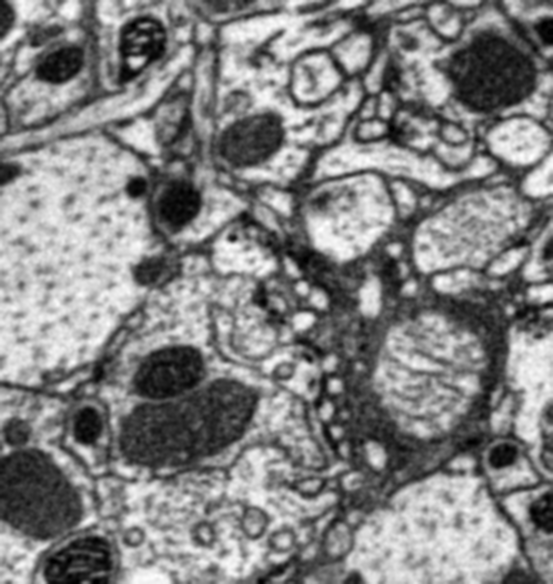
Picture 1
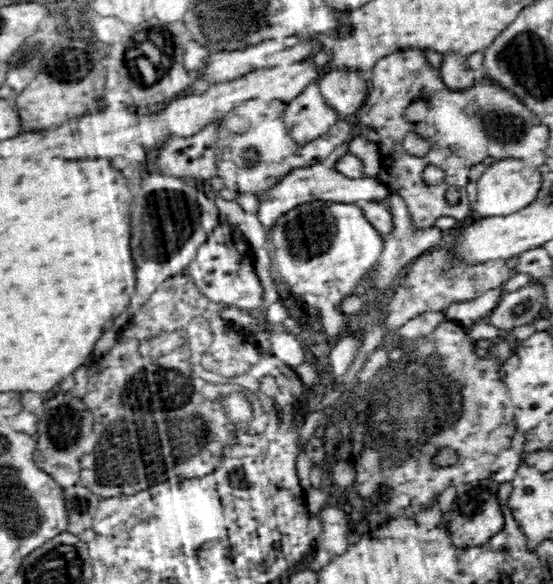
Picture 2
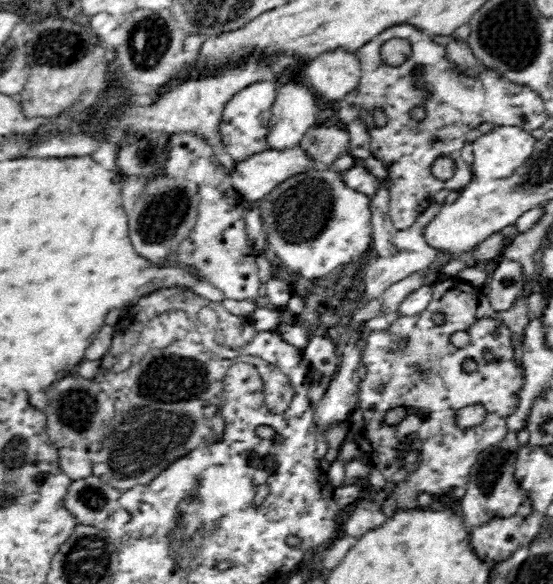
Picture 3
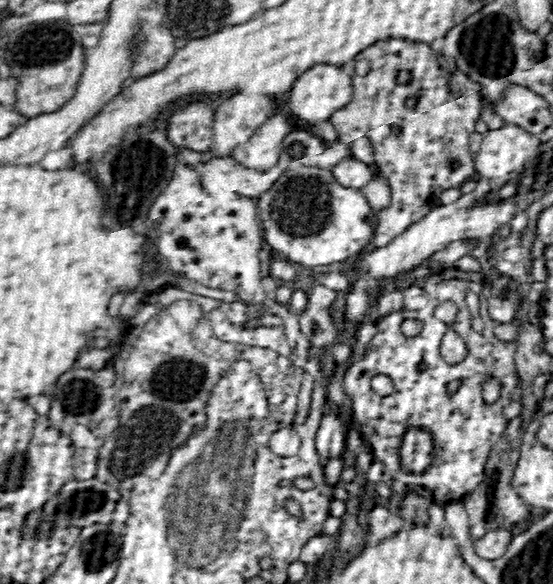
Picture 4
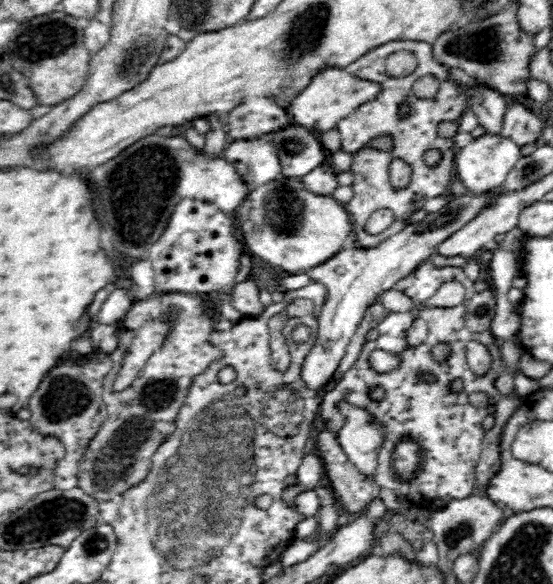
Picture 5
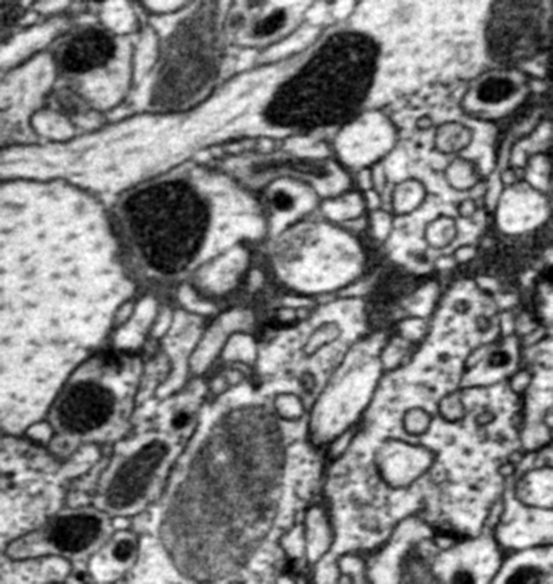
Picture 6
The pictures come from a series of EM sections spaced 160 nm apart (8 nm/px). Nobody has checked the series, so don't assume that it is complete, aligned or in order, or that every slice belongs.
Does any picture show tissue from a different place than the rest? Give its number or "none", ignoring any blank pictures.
none

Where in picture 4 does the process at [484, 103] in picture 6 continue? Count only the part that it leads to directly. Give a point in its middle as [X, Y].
[493, 48]

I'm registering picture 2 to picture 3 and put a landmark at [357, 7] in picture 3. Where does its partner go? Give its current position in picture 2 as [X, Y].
[365, 36]

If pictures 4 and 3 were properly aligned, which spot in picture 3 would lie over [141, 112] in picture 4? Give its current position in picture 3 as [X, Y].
[151, 107]

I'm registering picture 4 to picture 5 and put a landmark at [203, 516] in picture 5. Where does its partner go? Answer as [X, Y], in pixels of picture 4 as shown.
[213, 511]

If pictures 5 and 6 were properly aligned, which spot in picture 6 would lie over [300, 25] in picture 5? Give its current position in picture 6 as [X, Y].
[351, 53]

